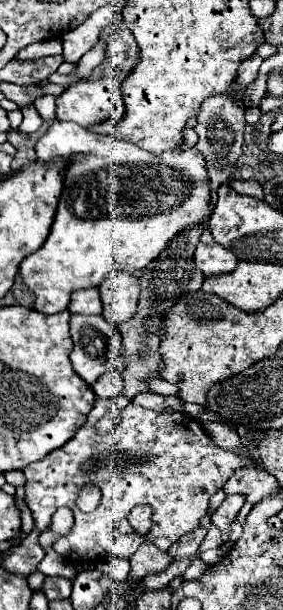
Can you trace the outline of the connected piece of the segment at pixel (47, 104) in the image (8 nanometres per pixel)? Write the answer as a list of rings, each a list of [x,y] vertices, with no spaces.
[[[40,95],[34,105],[38,109],[38,113],[42,115],[42,119],[54,119],[56,115],[56,99],[58,95]]]

